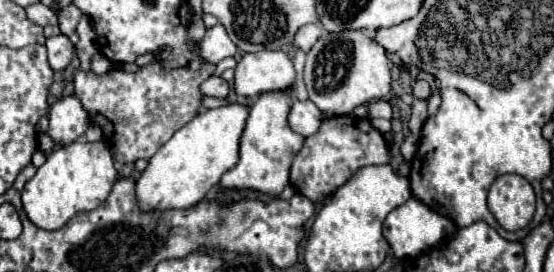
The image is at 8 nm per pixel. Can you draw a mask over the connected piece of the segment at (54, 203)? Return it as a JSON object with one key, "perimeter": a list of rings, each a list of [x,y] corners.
{"perimeter":[[[75,141],[61,145],[49,153],[47,161],[25,183],[23,209],[31,223],[45,231],[55,231],[61,229],[73,215],[97,209],[107,199],[115,179],[117,171],[113,167],[111,151],[105,141]]]}

